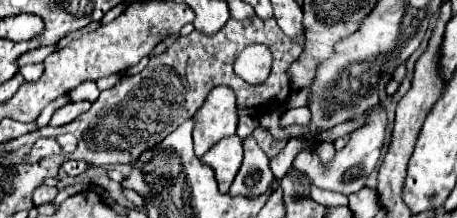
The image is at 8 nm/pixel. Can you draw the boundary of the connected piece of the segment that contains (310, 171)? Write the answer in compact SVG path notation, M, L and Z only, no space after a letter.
M380 105L372 107L366 115L368 115L368 123L362 129L350 133L348 145L344 149L336 151L332 163L320 163L320 157L312 149L304 149L294 159L294 167L298 171L306 173L310 177L310 181L320 189L338 191L338 193L344 193L344 195L360 191L364 179L372 173L372 169L376 167L376 163L380 159L382 145L384 145L384 129L386 129L386 113L384 113L384 109Z

